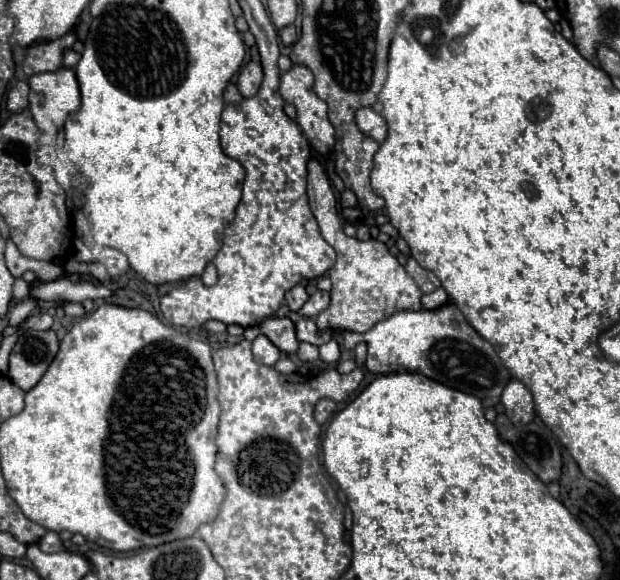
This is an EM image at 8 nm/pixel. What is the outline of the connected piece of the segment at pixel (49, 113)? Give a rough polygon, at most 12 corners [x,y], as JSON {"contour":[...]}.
{"contour":[[70,68],[30,78],[30,112],[46,138],[80,108]]}

